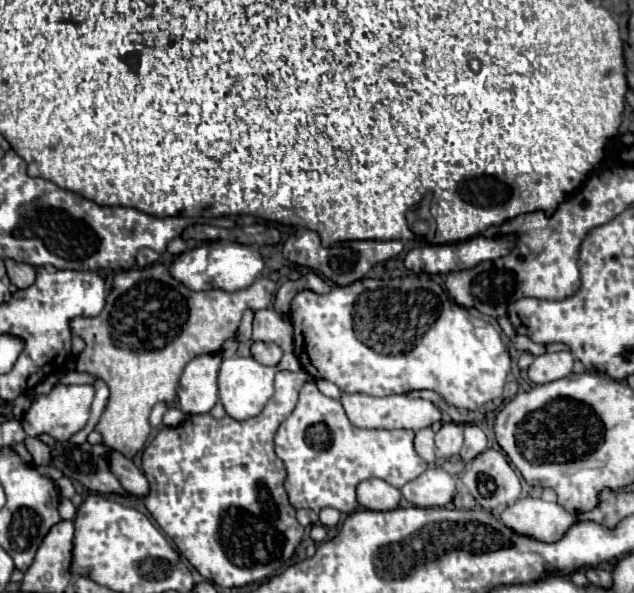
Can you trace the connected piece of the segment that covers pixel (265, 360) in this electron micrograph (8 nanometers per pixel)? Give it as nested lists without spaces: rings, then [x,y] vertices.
[[[253,343],[253,345],[251,345],[251,355],[253,355],[259,363],[263,363],[263,365],[267,365],[267,367],[275,367],[275,365],[281,361],[283,351],[281,351],[281,347],[275,345],[275,343]]]

